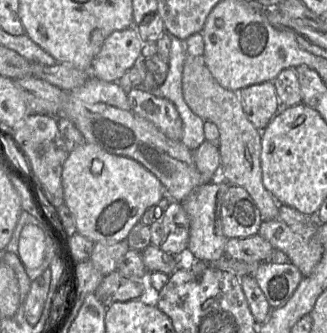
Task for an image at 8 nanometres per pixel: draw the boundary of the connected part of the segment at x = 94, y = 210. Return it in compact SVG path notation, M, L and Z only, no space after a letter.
M89 142L69 153L63 165L62 186L64 203L74 217L77 232L93 242L127 240L145 211L166 196L159 179L142 164Z

